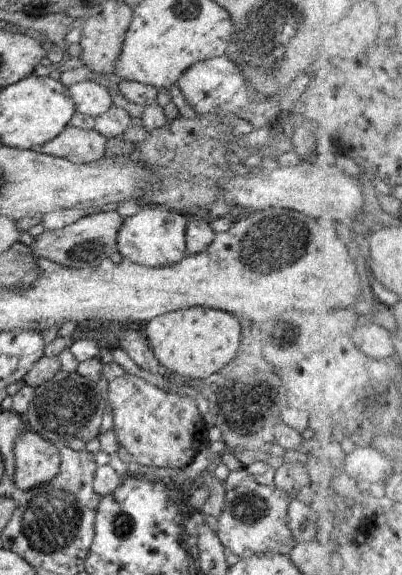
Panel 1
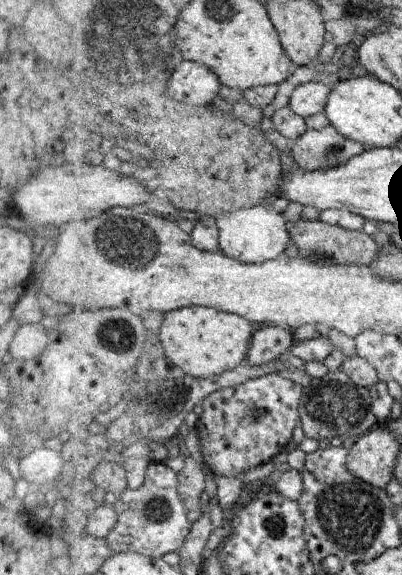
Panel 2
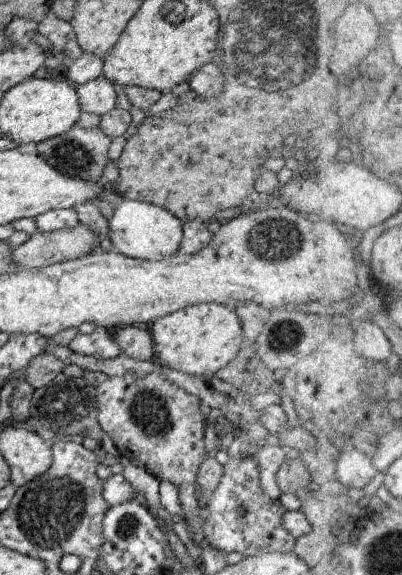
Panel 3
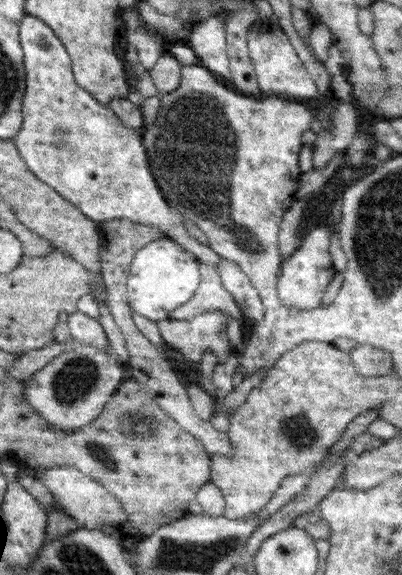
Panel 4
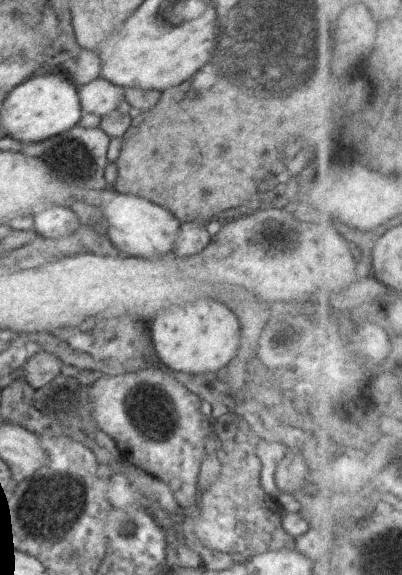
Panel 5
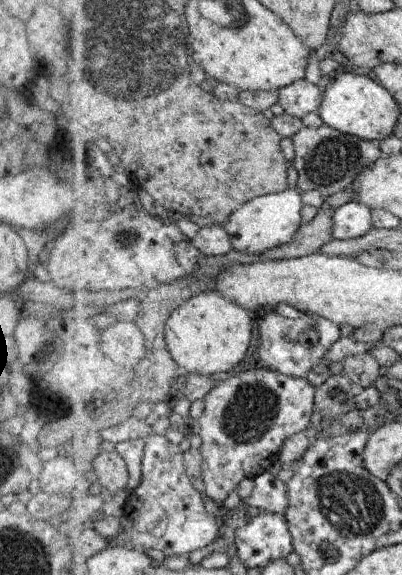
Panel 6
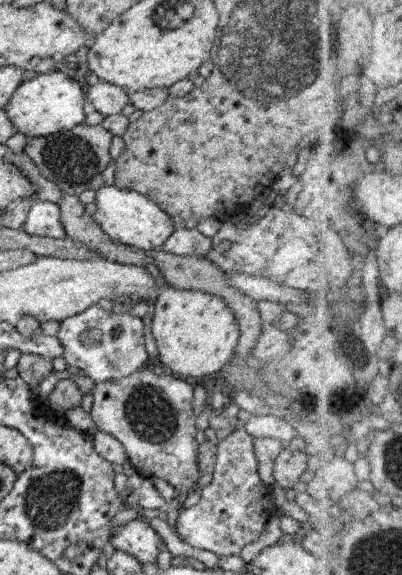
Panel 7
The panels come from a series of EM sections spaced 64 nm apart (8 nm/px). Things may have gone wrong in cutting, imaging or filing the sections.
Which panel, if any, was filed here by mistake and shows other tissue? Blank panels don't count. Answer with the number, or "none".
4

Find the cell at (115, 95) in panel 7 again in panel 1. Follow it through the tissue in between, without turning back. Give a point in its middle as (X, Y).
(89, 98)

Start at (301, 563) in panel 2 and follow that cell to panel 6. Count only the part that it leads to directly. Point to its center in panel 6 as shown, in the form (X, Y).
(265, 538)

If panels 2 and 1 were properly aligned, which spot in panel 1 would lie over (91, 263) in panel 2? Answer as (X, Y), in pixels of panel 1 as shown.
(310, 263)

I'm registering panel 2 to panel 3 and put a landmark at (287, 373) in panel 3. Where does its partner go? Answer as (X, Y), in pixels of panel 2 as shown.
(114, 373)

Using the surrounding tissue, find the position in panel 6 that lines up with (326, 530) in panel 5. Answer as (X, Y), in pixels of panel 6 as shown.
(75, 530)

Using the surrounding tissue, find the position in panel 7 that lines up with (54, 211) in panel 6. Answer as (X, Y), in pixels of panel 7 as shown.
(347, 211)

